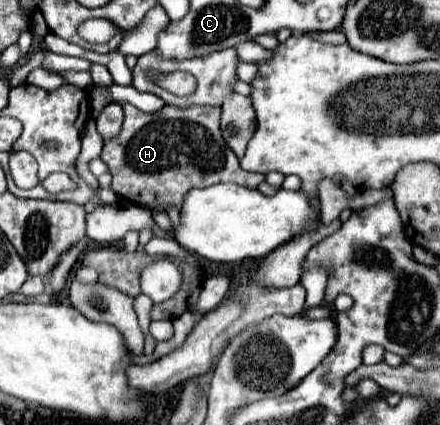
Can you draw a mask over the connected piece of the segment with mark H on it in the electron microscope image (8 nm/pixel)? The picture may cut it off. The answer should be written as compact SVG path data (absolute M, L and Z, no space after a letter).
M122 103L122 109L122 131L116 139L104 143L102 161L112 173L112 191L124 201L150 209L166 209L168 205L180 209L180 201L194 187L238 183L256 189L264 181L264 175L244 171L222 139L220 107L178 109L166 105L156 113L144 113L130 103Z

